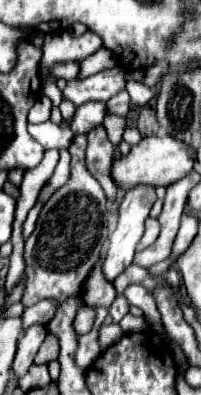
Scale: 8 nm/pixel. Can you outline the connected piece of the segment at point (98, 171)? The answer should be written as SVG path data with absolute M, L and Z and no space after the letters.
M97 125L93 131L87 133L87 137L89 137L87 165L93 171L93 175L99 179L99 183L105 189L107 199L111 203L115 199L115 195L117 195L115 183L113 183L113 179L109 175L109 171L111 171L111 159L113 159L113 145L107 139L107 133L105 133L103 125Z

